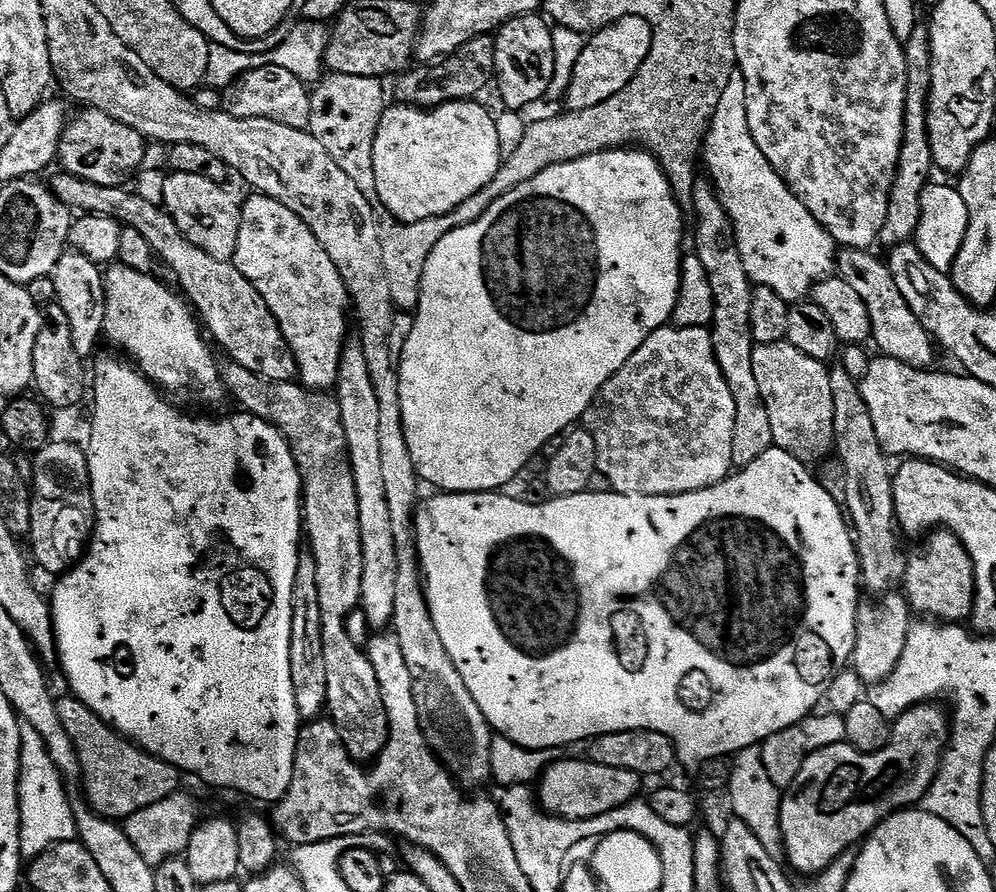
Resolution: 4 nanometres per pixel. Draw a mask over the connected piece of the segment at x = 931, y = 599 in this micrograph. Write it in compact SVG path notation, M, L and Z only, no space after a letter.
M947 530L929 531L924 538L921 548L914 549L909 556L907 553L904 565L902 595L908 601L909 609L917 617L945 624L967 621L976 597L976 579L970 554L955 534Z

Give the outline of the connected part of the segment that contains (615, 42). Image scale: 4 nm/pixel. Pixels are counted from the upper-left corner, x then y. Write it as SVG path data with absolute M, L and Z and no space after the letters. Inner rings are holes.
M627 16L600 32L591 33L582 54L578 54L578 66L574 66L572 81L562 97L563 107L569 112L590 110L590 106L598 106L598 102L614 98L618 90L626 90L634 74L638 74L642 62L646 62L651 45L652 28L637 16Z

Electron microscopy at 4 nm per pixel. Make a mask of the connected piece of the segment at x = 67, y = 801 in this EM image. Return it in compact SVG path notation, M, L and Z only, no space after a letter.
M21 723L20 726L20 855L31 862L50 850L56 844L77 839L76 823L70 792L67 792L66 781L61 776L58 766L54 766L50 754L46 750L46 742L42 742L42 734L34 730L34 726Z

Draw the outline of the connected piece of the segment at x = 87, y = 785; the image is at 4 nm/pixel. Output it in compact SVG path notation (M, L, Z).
M65 694L64 697L59 697L56 709L58 718L62 718L62 726L66 728L66 734L70 736L70 742L74 742L78 750L87 803L100 816L123 822L130 814L138 814L138 810L146 810L146 806L154 806L154 802L170 798L181 787L182 773L179 768L141 750L140 745L133 744L114 731L112 725L98 718L90 706L75 696Z

